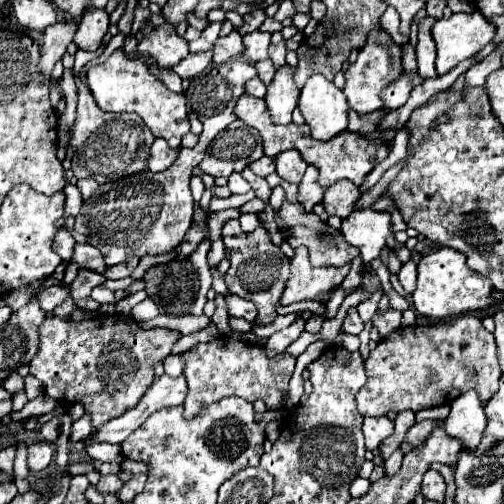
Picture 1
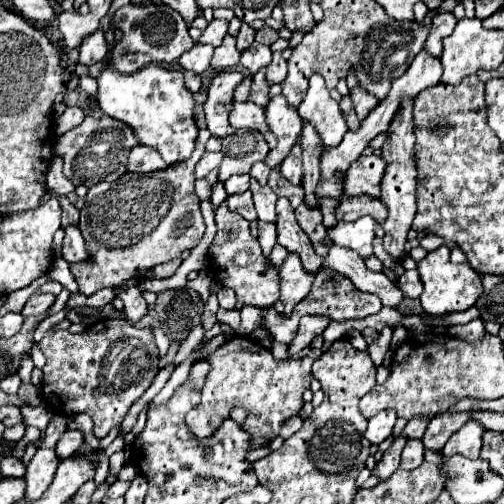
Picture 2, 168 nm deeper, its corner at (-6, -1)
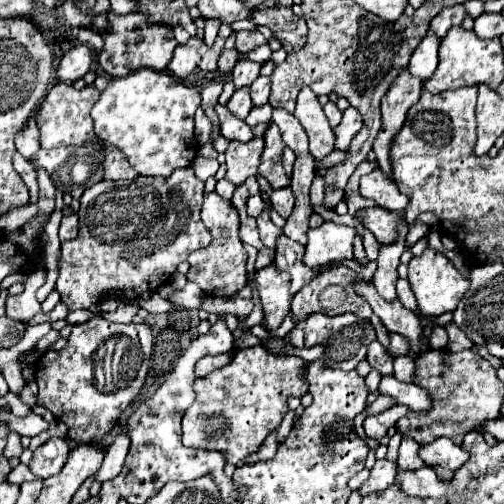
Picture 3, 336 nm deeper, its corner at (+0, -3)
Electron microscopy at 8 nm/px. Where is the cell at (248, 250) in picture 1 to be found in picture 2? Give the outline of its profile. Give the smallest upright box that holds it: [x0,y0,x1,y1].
[208,203,280,309]

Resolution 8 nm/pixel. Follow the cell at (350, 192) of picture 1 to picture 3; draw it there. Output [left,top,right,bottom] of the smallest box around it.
[358,207,402,243]

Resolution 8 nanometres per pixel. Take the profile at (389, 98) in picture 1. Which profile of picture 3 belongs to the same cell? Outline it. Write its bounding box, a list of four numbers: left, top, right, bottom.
[410,31,440,81]

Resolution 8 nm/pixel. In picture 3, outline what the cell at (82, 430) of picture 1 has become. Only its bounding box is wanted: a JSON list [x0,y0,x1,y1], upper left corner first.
[28,437,70,479]

